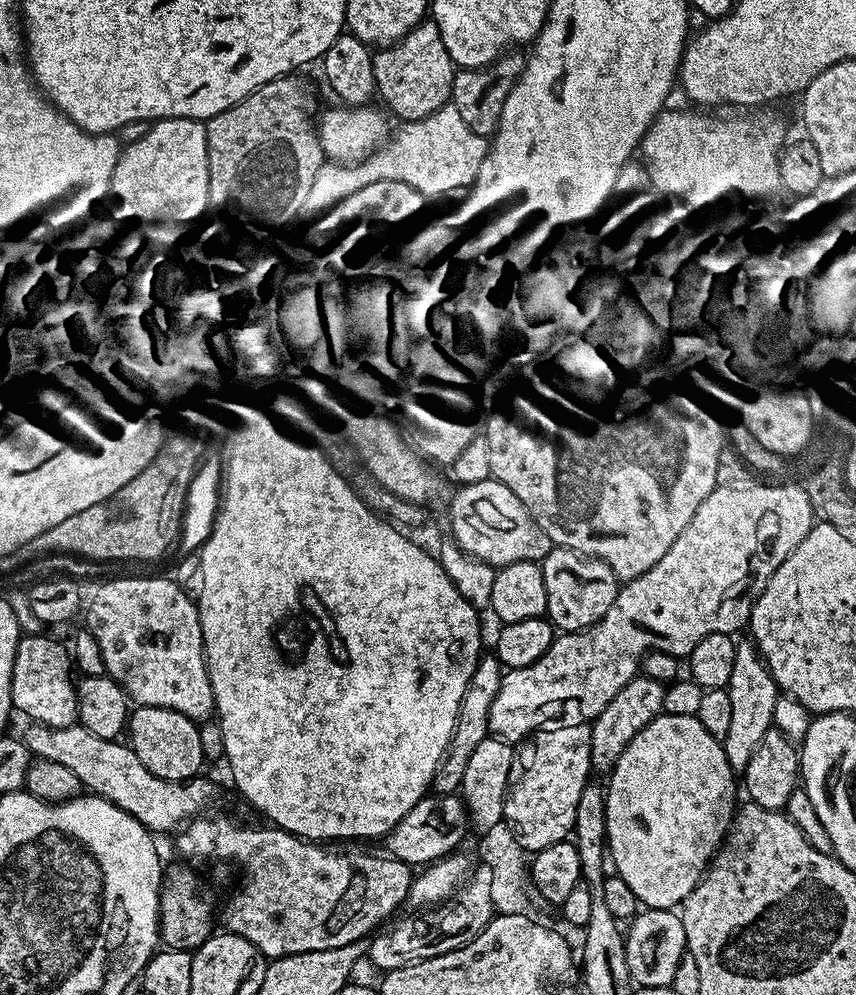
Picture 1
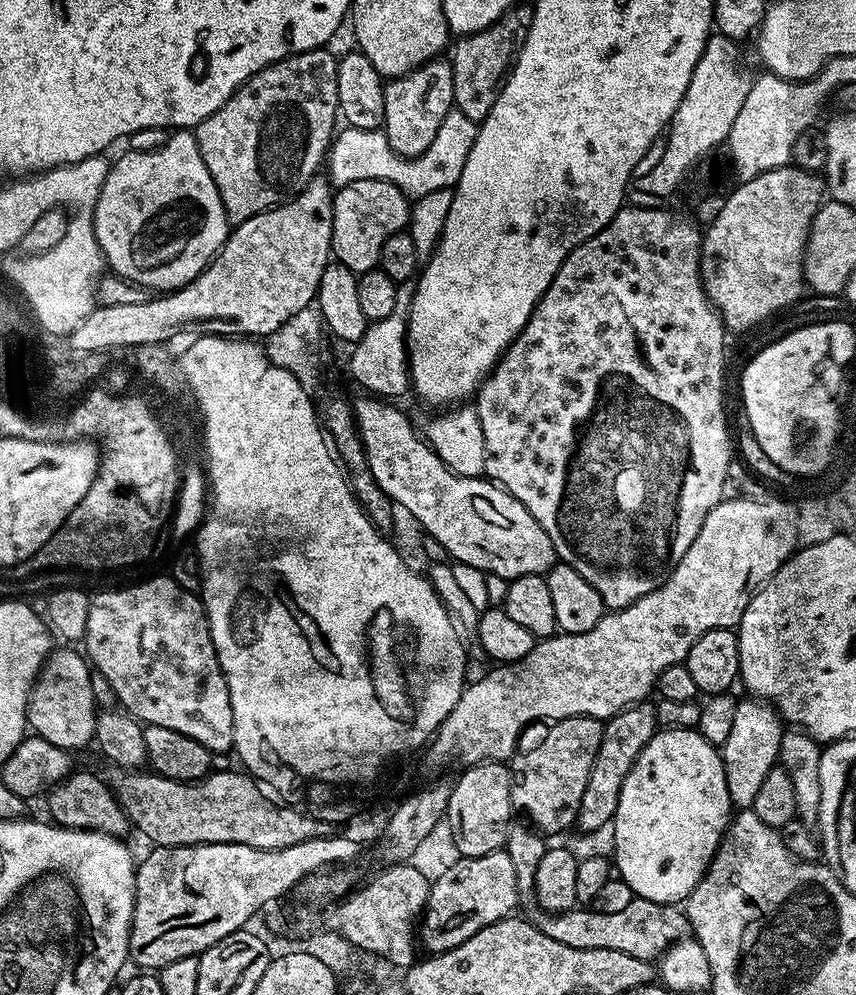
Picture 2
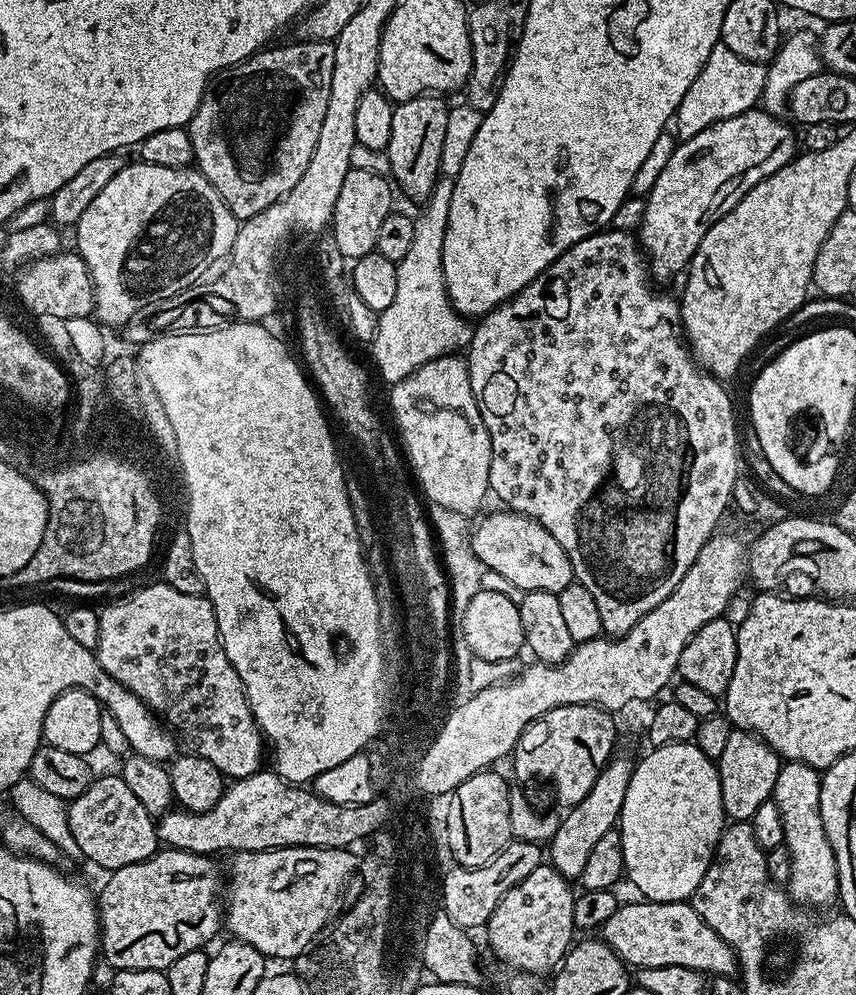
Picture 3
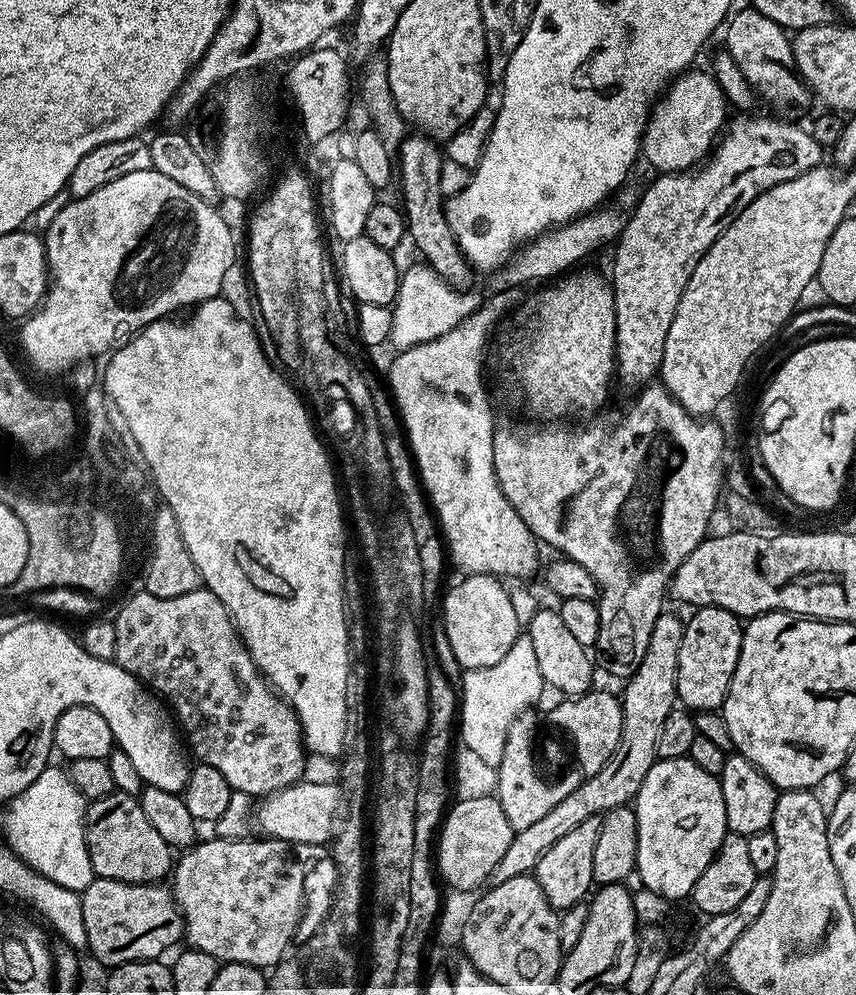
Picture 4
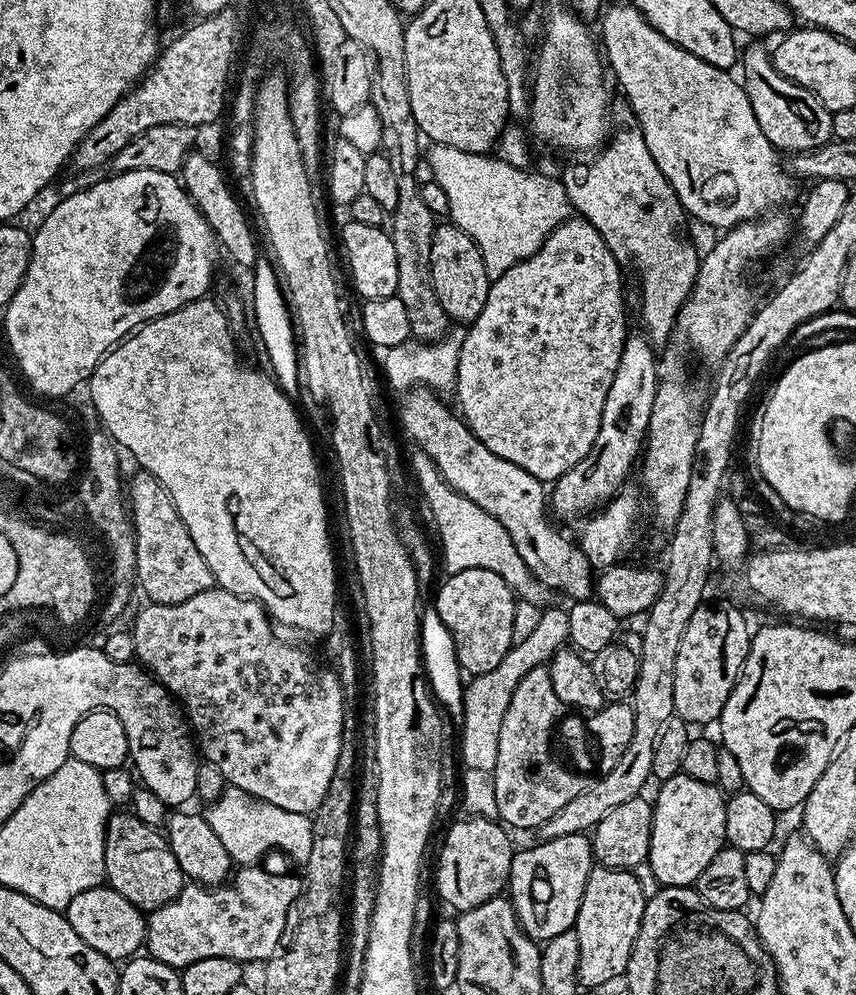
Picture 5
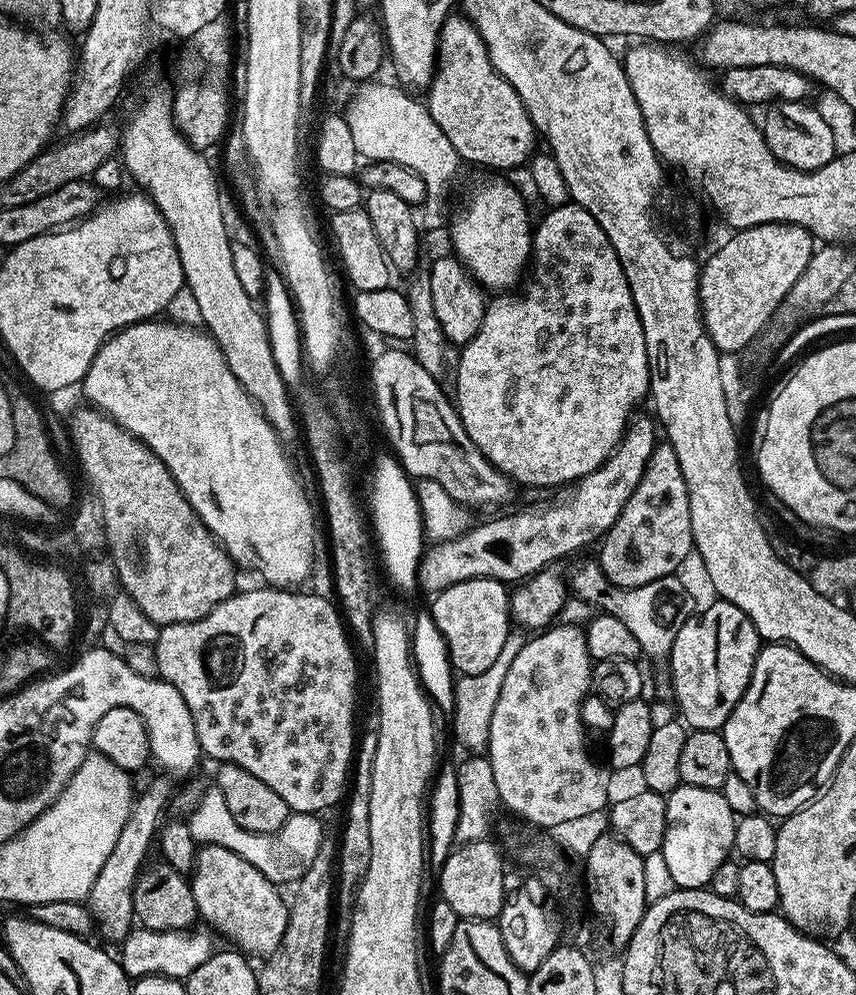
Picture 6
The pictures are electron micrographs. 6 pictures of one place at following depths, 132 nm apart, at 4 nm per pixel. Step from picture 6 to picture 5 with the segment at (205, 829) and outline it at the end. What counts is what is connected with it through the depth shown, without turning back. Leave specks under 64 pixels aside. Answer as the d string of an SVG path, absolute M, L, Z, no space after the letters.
M226 786L218 800L207 805L206 818L222 838L222 846L226 846L226 854L237 865L252 866L267 854L271 848L281 848L294 863L307 865L310 858L310 845L314 843L312 833L312 816L294 814L294 810L282 810L264 800L255 800L240 788Z

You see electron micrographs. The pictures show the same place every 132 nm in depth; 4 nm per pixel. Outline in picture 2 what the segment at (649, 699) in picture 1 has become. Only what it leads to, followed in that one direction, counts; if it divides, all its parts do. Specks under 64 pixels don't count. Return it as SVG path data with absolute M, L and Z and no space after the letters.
M648 702L631 704L618 714L608 717L604 726L604 737L598 746L598 754L594 758L594 766L586 782L586 790L582 790L582 802L578 806L575 822L577 829L592 832L595 828L609 827L612 817L618 810L622 782L626 782L626 774L630 774L632 763L636 761L638 754L644 749L646 742L650 742L656 731L658 731L656 710Z

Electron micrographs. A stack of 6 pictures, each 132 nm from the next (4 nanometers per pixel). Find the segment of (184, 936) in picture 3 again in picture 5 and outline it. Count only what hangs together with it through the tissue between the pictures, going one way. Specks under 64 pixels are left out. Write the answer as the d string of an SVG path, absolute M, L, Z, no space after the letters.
M101 886L82 890L75 898L70 898L66 915L70 926L74 926L74 934L86 942L86 946L94 946L98 954L108 957L113 962L124 962L137 955L145 947L148 925L145 913L135 908L122 894L113 888Z

